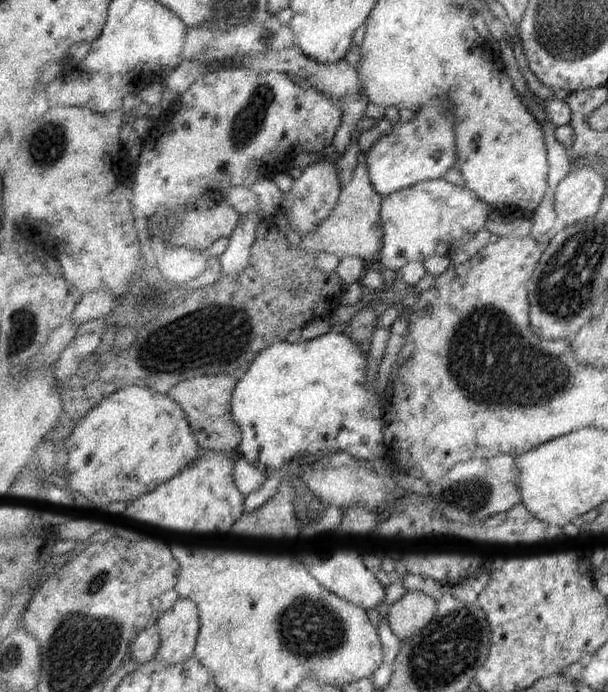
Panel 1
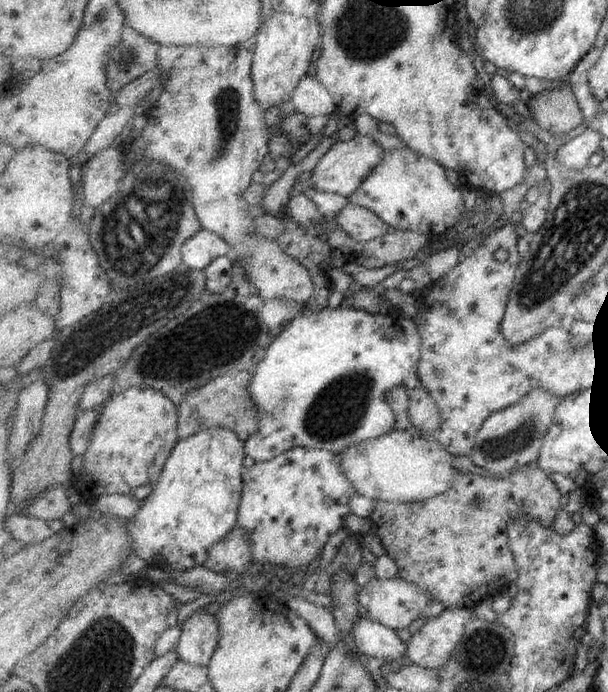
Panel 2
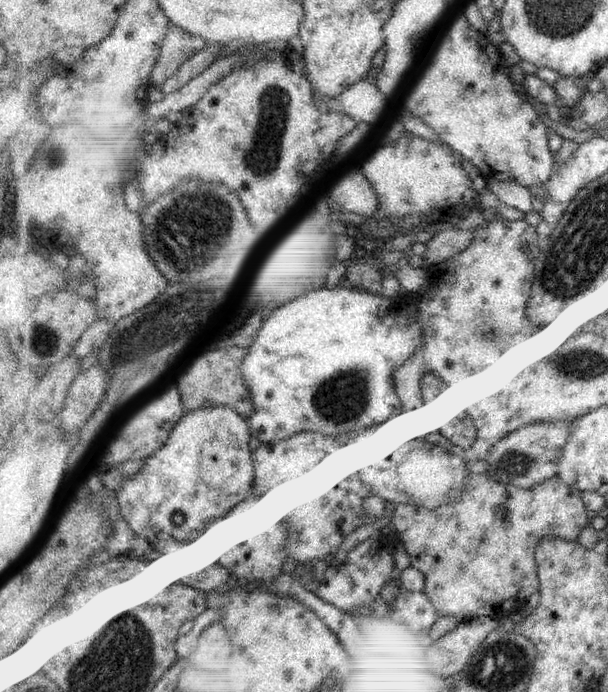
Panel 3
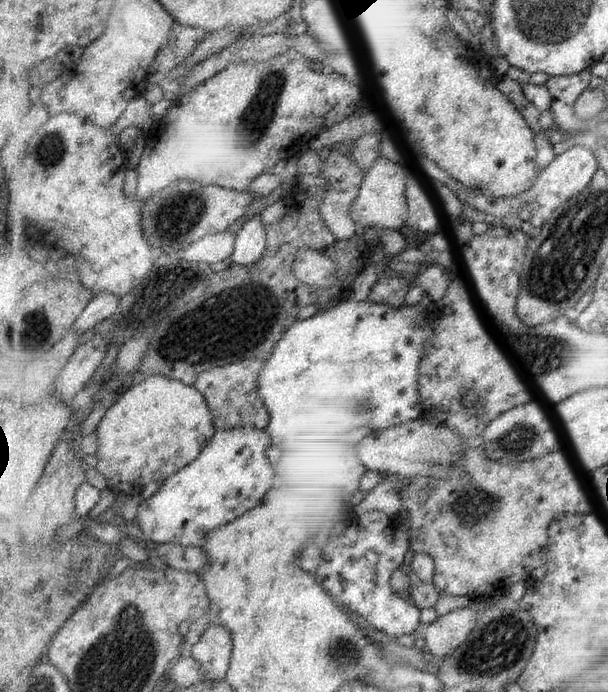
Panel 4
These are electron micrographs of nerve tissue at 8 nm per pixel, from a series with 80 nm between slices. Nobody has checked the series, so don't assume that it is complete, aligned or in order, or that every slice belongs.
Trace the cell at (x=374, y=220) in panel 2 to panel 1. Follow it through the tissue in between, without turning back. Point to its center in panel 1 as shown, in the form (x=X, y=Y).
(x=356, y=228)

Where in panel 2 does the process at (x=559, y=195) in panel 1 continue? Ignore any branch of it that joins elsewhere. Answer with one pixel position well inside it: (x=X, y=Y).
(x=576, y=155)

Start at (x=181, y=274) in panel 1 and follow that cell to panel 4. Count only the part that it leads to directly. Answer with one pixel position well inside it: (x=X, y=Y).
(x=211, y=250)

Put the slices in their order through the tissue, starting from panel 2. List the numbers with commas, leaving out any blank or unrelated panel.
2, 3, 4, 1

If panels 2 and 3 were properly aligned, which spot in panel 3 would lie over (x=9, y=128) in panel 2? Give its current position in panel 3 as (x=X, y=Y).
(x=48, y=115)

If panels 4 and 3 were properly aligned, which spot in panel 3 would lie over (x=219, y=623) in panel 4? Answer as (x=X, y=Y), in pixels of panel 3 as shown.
(x=215, y=634)

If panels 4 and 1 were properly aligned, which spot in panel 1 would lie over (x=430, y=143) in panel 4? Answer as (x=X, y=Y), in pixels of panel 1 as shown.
(x=456, y=147)

